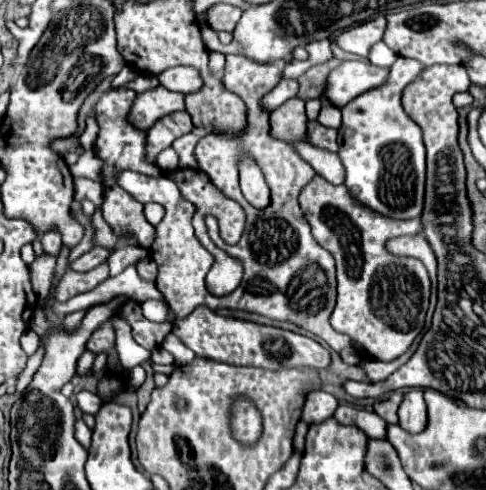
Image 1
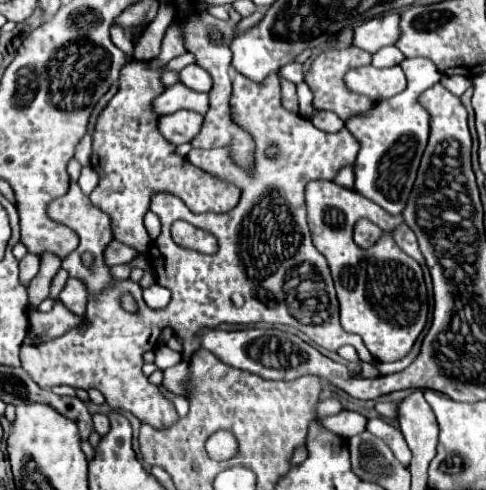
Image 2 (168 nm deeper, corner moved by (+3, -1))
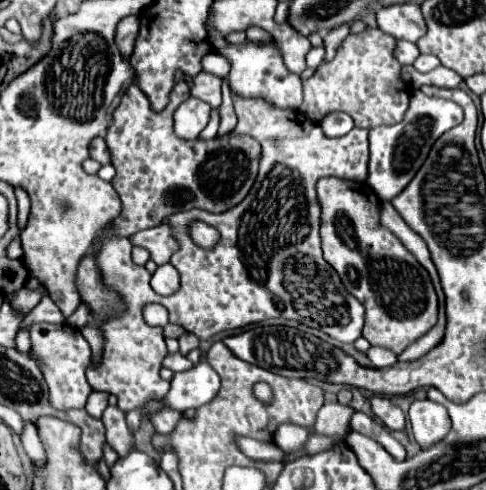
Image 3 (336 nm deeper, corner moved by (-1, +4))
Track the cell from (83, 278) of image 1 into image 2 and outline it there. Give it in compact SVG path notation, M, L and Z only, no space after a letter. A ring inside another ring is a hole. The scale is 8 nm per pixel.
M69 277L67 285L63 287L59 301L63 301L63 305L73 311L75 315L85 315L87 309L87 301L89 301L89 289L81 279Z

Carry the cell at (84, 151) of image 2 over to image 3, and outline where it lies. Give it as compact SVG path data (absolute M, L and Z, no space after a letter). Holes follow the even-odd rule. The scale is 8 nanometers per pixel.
M95 138L95 140L93 140L90 144L89 151L90 156L96 160L99 160L102 165L111 163L110 152L104 138Z

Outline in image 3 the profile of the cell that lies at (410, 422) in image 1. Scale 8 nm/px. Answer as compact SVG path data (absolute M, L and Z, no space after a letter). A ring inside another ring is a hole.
M431 400L413 402L409 410L409 420L413 424L415 440L421 448L429 448L435 442L441 442L451 430L451 418L445 406Z

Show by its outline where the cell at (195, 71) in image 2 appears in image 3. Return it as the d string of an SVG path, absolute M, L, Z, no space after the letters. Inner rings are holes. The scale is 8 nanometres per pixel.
M211 52L203 58L203 70L205 72L215 72L217 76L221 78L227 78L229 70L231 70L231 64L227 64L227 58L225 56L217 56L219 52Z

